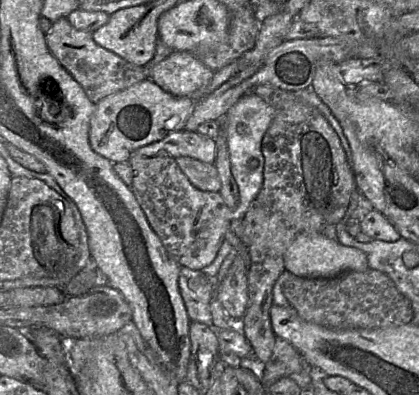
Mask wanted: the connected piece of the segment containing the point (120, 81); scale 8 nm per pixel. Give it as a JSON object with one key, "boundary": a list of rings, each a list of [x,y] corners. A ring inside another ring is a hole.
{"boundary":[[[67,17],[53,22],[48,32],[45,33],[45,39],[50,52],[82,86],[95,104],[113,93],[150,79],[149,71],[144,66],[135,65],[101,47],[94,41],[92,32],[74,28]]]}

